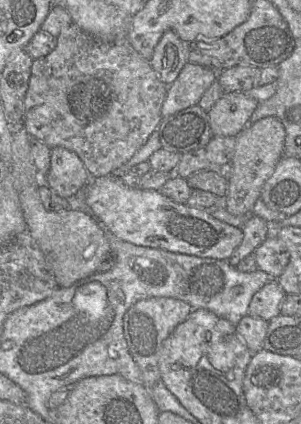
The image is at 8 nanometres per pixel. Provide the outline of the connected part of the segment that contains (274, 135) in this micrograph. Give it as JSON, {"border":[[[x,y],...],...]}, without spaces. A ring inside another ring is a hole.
{"border":[[[265,117],[248,124],[236,137],[236,145],[231,160],[232,175],[228,183],[225,209],[233,215],[250,215],[255,202],[261,197],[266,180],[273,173],[278,162],[284,157],[285,128],[276,117]]]}

